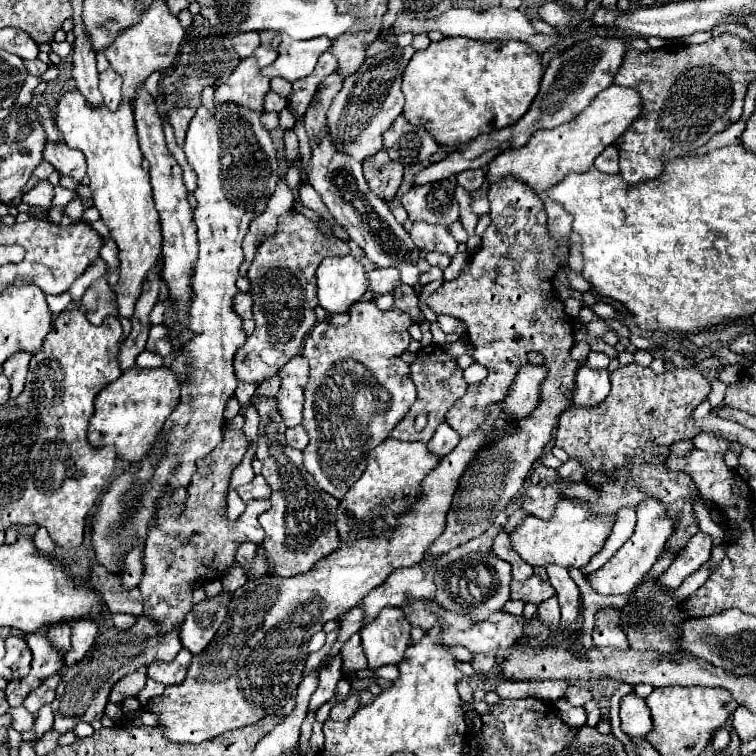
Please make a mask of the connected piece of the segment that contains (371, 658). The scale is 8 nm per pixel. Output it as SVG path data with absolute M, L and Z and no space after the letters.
M382 608L382 612L360 630L368 668L398 664L410 642L410 628L404 608Z

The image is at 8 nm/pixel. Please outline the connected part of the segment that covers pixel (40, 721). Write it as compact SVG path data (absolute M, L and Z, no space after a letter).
M50 704L48 706L44 706L44 708L40 708L40 712L38 712L38 716L36 716L36 724L34 724L34 740L38 740L38 738L42 738L44 736L44 732L48 732L50 728L52 728L52 724L54 724L54 710L50 708Z

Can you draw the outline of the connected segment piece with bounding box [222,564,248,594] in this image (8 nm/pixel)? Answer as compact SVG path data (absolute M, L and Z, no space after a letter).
M234 564L228 572L226 572L226 576L222 578L222 584L226 586L226 590L232 594L236 588L240 588L244 582L246 582L248 578L246 578L246 574L242 572L242 568L238 566L238 564Z

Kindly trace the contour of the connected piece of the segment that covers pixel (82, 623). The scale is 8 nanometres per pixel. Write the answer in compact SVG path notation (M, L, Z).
M76 620L72 624L72 648L64 654L66 664L82 660L98 636L98 624L92 620Z

